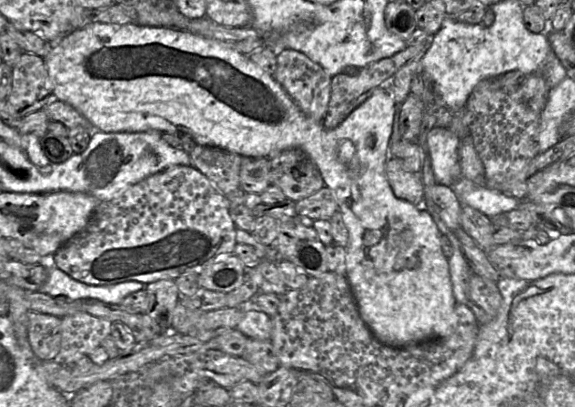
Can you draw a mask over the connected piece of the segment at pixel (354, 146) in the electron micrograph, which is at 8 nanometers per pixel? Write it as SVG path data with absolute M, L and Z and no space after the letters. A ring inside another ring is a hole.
M92 23L85 25L63 36L56 43L52 43L52 49L44 58L44 61L51 83L53 98L66 102L76 108L89 121L93 131L134 133L156 130L162 133L178 135L180 138L183 135L188 135L198 145L219 148L241 156L255 158L271 158L279 152L290 148L302 149L310 155L319 168L325 186L332 191L336 198L339 211L342 213L343 220L348 228L349 243L346 247L345 277L353 293L359 315L372 334L383 344L402 347L429 339L444 338L454 332L457 326L457 315L455 313L456 300L453 295L448 258L444 256L441 247L440 231L429 212L425 210L425 205L415 206L394 195L385 173L385 164L389 158L390 137L393 131L393 120L396 109L394 97L386 90L375 90L340 125L334 129L326 129L322 122L316 121L305 114L275 78L260 69L247 55L241 54L216 40L195 35L186 30L170 27L141 26L138 24ZM370 136L375 139L373 146L367 145L367 139Z

